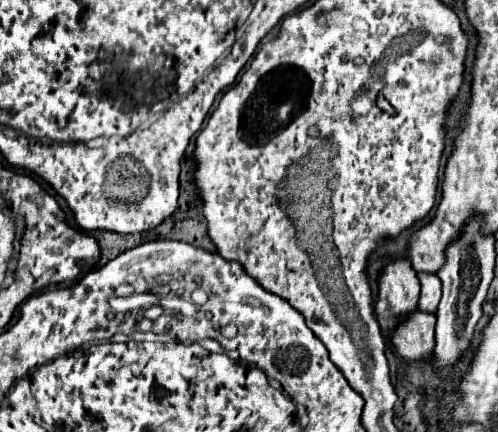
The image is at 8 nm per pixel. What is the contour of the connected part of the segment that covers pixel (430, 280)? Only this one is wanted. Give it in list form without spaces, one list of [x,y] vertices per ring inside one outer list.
[[[419,272],[421,282],[421,296],[419,296],[419,308],[429,310],[431,314],[437,310],[437,302],[441,298],[441,280],[437,274],[423,274]]]

